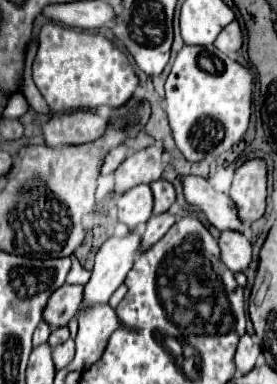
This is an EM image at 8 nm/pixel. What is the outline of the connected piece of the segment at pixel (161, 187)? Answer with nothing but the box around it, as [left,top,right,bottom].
[151,181,175,215]

